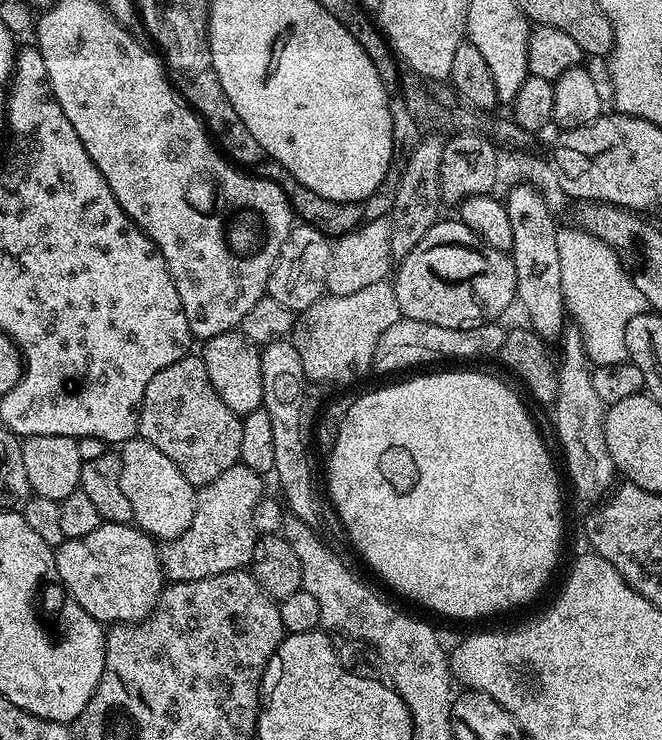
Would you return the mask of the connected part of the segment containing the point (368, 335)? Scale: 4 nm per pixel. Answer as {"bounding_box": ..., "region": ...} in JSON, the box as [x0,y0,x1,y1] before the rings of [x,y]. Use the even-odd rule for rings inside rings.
{"bounding_box":[290,280,400,384],"region":[[[383,280],[374,286],[366,286],[366,290],[358,294],[321,296],[314,306],[299,313],[290,339],[298,350],[304,373],[312,375],[313,372],[316,375],[313,377],[320,382],[337,380],[340,384],[348,384],[366,375],[368,368],[370,372],[373,367],[372,356],[376,353],[382,334],[386,334],[386,330],[390,330],[390,326],[400,319],[398,298],[392,284]]]}

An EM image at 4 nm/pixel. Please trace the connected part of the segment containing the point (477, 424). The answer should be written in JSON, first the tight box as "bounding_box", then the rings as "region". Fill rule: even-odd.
{"bounding_box":[328,370,564,620],"region":[[[432,370],[432,371],[429,371],[429,372],[432,372],[432,373],[430,373],[430,374],[429,374],[429,376],[416,376],[416,377],[414,377],[414,378],[413,378],[413,380],[404,380],[404,381],[402,381],[402,382],[401,382],[401,384],[388,384],[388,385],[386,385],[386,386],[385,386],[385,388],[376,388],[376,389],[374,389],[374,390],[373,390],[373,392],[368,392],[368,393],[366,393],[366,394],[365,394],[365,396],[360,396],[360,397],[358,397],[358,398],[357,398],[357,400],[356,400],[356,401],[354,401],[354,402],[353,402],[353,404],[352,404],[352,405],[350,405],[350,406],[349,406],[349,408],[348,408],[348,409],[346,409],[346,410],[345,410],[345,412],[344,412],[344,417],[342,417],[342,418],[341,418],[341,420],[340,420],[340,425],[338,425],[338,426],[337,426],[337,428],[336,428],[336,437],[334,437],[334,438],[333,438],[333,440],[332,440],[332,453],[330,453],[330,454],[329,454],[329,456],[328,456],[328,496],[329,496],[329,498],[330,498],[330,499],[332,499],[332,504],[333,504],[333,506],[334,506],[334,507],[336,507],[336,516],[337,516],[337,518],[338,518],[338,519],[340,519],[340,524],[341,524],[341,526],[342,526],[342,527],[344,527],[344,528],[345,528],[345,530],[346,530],[346,531],[348,531],[348,536],[349,536],[349,538],[350,538],[350,539],[352,539],[352,544],[353,544],[353,546],[354,546],[354,547],[356,547],[356,552],[357,552],[357,554],[358,554],[358,555],[360,555],[360,556],[361,556],[361,558],[362,558],[362,559],[364,559],[364,560],[365,560],[365,562],[366,562],[366,563],[368,563],[368,564],[369,564],[369,566],[370,566],[370,567],[372,567],[372,568],[373,568],[373,570],[374,570],[374,571],[376,571],[376,572],[377,572],[377,574],[378,574],[378,575],[380,575],[380,576],[381,576],[381,578],[382,578],[382,579],[384,579],[384,580],[385,580],[385,582],[386,582],[386,583],[388,583],[388,584],[389,584],[389,586],[390,586],[390,587],[392,587],[392,588],[393,588],[393,590],[394,590],[394,591],[396,591],[396,592],[401,592],[401,594],[402,594],[402,595],[404,595],[404,596],[409,596],[409,598],[410,598],[410,599],[412,599],[412,600],[417,600],[417,602],[418,602],[418,603],[420,603],[420,604],[421,604],[421,606],[422,606],[422,607],[424,607],[424,608],[429,608],[429,610],[430,610],[430,611],[432,611],[432,612],[437,612],[437,614],[438,614],[438,615],[440,615],[440,616],[453,616],[453,618],[454,618],[454,619],[456,619],[456,620],[476,620],[476,619],[478,619],[478,618],[479,618],[479,616],[492,616],[492,615],[494,615],[494,614],[495,614],[495,612],[504,612],[504,611],[506,611],[506,610],[507,610],[507,608],[516,608],[516,607],[518,607],[518,606],[519,606],[519,604],[524,604],[524,603],[526,603],[526,602],[527,602],[527,600],[532,600],[532,599],[534,599],[534,598],[535,598],[535,596],[536,596],[536,595],[538,595],[538,594],[539,594],[539,592],[540,592],[540,591],[542,591],[542,590],[543,590],[543,588],[544,588],[544,583],[546,583],[546,582],[547,582],[547,580],[548,580],[548,579],[550,579],[550,578],[551,578],[551,576],[552,576],[552,571],[554,571],[554,570],[555,570],[555,568],[556,568],[556,559],[558,559],[558,558],[559,558],[559,556],[560,556],[560,535],[562,535],[562,534],[563,534],[563,532],[564,532],[564,520],[563,520],[563,518],[562,518],[562,517],[560,517],[560,480],[559,480],[559,478],[558,478],[558,477],[556,477],[556,468],[555,468],[555,466],[554,466],[554,465],[552,465],[552,456],[551,456],[551,454],[550,454],[550,453],[548,453],[548,448],[547,448],[547,446],[546,446],[546,445],[544,445],[544,440],[543,440],[543,438],[542,438],[542,437],[540,437],[540,432],[539,432],[539,430],[538,430],[538,429],[536,429],[536,424],[535,424],[535,422],[534,422],[534,421],[532,421],[532,416],[531,416],[531,414],[530,414],[530,413],[528,413],[528,412],[527,412],[527,410],[526,410],[526,409],[524,409],[524,404],[523,404],[523,402],[522,402],[522,401],[520,401],[520,396],[521,396],[521,393],[520,393],[520,392],[519,392],[519,391],[517,391],[517,392],[518,392],[518,393],[516,393],[516,392],[515,392],[515,390],[514,390],[514,389],[512,389],[512,388],[507,388],[507,386],[506,386],[506,385],[504,385],[504,384],[503,384],[503,382],[502,382],[502,381],[500,381],[500,380],[499,380],[499,378],[498,378],[498,377],[496,377],[496,376],[487,376],[487,374],[486,374],[486,373],[484,373],[484,372],[436,372],[436,371],[440,371],[440,370]]]}

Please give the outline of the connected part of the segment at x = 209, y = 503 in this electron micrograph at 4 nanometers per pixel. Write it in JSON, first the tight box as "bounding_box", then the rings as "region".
{"bounding_box":[160,463,266,581],"region":[[[239,463],[230,466],[226,474],[218,474],[218,478],[214,478],[212,484],[205,484],[197,491],[196,509],[190,526],[178,538],[167,541],[160,548],[160,561],[164,567],[164,575],[169,581],[201,580],[227,572],[239,572],[251,565],[254,546],[258,539],[254,526],[254,508],[266,495],[264,480],[265,477],[261,473],[250,470],[246,465]]]}

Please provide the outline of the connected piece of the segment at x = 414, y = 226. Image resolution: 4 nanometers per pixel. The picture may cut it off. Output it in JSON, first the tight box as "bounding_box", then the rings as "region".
{"bounding_box":[390,135,445,262],"region":[[[425,135],[410,154],[406,168],[402,171],[401,186],[398,187],[398,198],[395,199],[390,215],[390,250],[393,261],[399,262],[426,238],[426,230],[436,225],[441,219],[442,201],[440,198],[440,171],[445,141],[439,135]]]}

